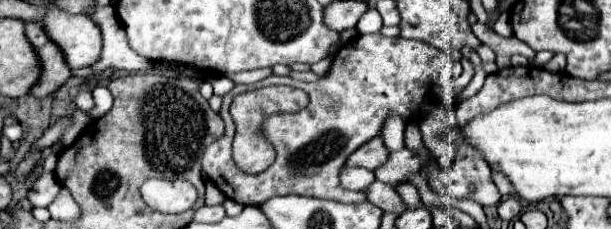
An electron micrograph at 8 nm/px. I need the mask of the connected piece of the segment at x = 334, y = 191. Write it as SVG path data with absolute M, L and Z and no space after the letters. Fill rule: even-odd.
M367 34L367 36L359 36L359 40L353 38L353 42L343 44L343 50L339 50L333 58L333 66L319 82L305 84L305 82L293 80L289 76L269 76L253 86L235 84L235 88L223 96L223 106L221 106L221 118L225 120L225 136L215 140L205 150L203 172L207 172L209 180L215 182L215 186L227 198L231 198L239 204L245 204L245 206L249 206L249 204L259 206L273 196L285 196L285 194L303 194L303 196L315 196L315 198L325 198L325 200L349 202L349 204L365 202L367 200L365 192L351 192L351 190L341 188L339 170L343 168L343 164L351 152L355 152L361 144L365 144L367 140L371 140L373 136L379 134L383 120L389 116L389 112L397 114L401 118L421 118L421 116L429 114L429 110L435 106L435 100L441 100L439 70L441 70L443 62L445 62L445 54L439 52L435 46L425 44L421 40L405 40L401 36L387 38L383 34ZM269 84L287 84L293 88L301 88L309 94L309 104L307 104L307 108L303 108L295 114L279 112L279 114L271 114L265 118L263 136L273 144L277 158L265 172L249 176L249 174L243 174L235 166L235 162L231 160L231 142L233 142L233 134L235 134L235 124L233 124L231 114L229 114L229 104L231 104L233 96L241 94L245 90L269 86Z

